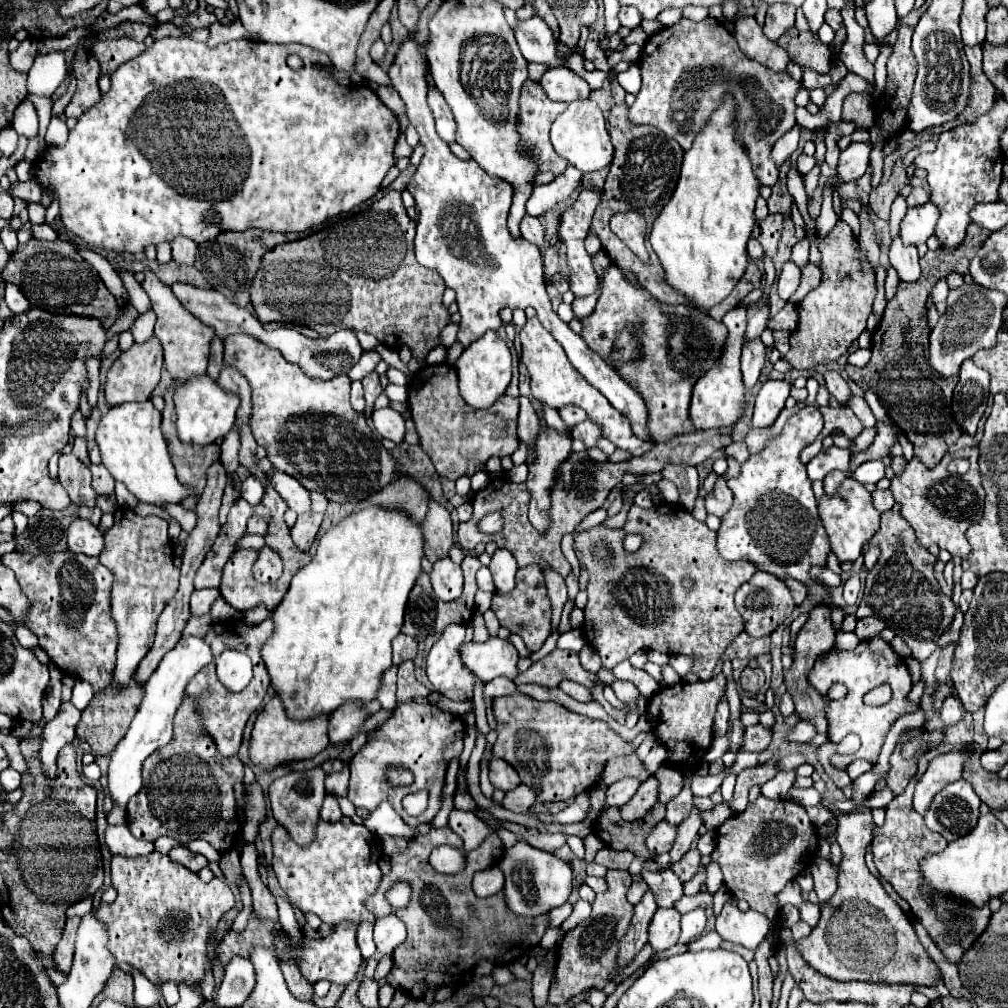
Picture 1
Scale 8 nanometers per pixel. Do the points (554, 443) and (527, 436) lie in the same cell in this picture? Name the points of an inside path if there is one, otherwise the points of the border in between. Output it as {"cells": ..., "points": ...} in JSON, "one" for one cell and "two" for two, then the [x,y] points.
{"cells":"two","points":[[528,465],[531,465],[536,460],[536,455],[533,454],[533,445],[534,443],[536,443],[536,437],[539,437],[539,434],[542,431]]}

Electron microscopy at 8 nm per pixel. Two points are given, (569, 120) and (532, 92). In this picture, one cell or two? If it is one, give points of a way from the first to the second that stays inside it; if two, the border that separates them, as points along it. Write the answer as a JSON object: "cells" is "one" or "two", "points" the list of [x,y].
{"cells":"two","points":[[568,103],[568,108],[553,122],[550,131],[550,139],[554,149],[568,164]]}

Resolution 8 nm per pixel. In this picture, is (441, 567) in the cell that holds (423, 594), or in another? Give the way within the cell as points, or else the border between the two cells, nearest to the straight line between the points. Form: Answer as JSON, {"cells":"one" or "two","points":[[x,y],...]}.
{"cells":"two","points":[[430,576],[436,597],[445,602],[455,601],[462,596],[464,588],[464,576],[460,566]]}

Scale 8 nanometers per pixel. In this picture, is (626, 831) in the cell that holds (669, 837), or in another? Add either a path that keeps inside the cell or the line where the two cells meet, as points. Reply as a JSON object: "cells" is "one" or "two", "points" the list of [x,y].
{"cells":"two","points":[[653,856],[645,846],[645,838],[647,838],[651,830],[659,822],[665,819]]}

